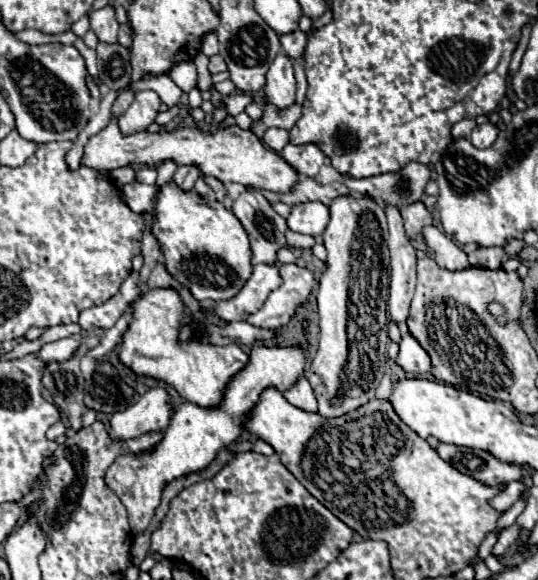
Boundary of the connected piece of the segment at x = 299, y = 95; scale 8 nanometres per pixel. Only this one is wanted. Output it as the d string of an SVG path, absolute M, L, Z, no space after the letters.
M301 56L294 62L294 74L297 81L296 104L302 104L306 98L307 80L304 72L304 58Z

